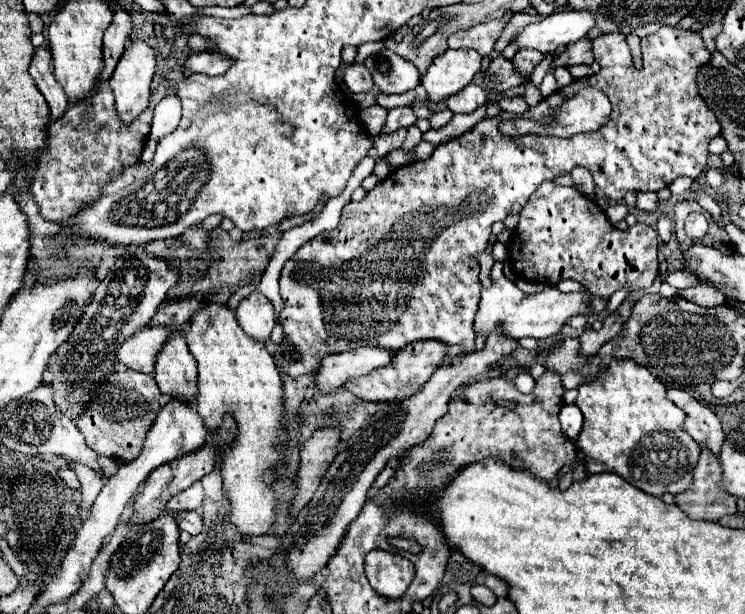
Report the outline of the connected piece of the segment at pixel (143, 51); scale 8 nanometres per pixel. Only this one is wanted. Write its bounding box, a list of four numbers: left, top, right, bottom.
[109,40,155,122]

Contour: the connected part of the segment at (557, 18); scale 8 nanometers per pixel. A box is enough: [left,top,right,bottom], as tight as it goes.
[511,8,595,54]

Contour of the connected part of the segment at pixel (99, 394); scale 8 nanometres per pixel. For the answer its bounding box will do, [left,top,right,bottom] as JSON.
[75,364,161,462]

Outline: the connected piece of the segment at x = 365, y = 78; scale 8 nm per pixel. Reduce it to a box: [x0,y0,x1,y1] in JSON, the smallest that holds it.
[343,64,373,92]

